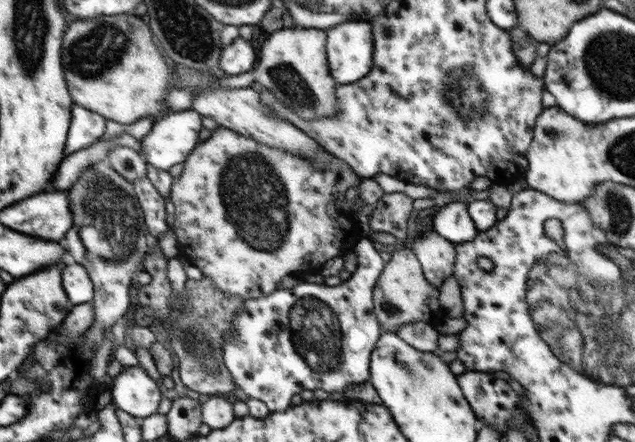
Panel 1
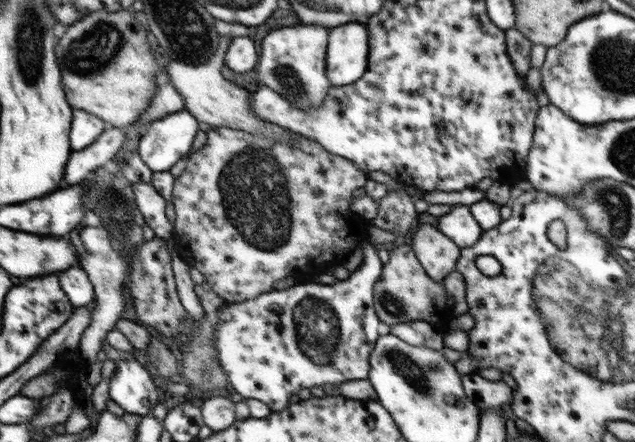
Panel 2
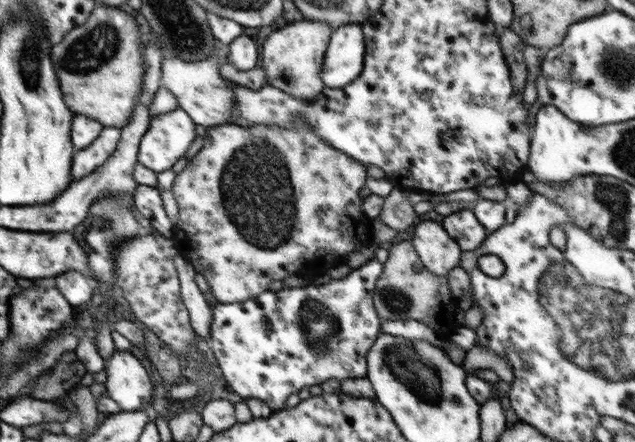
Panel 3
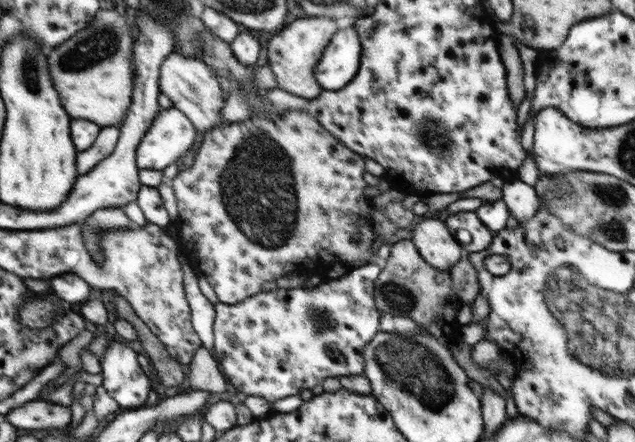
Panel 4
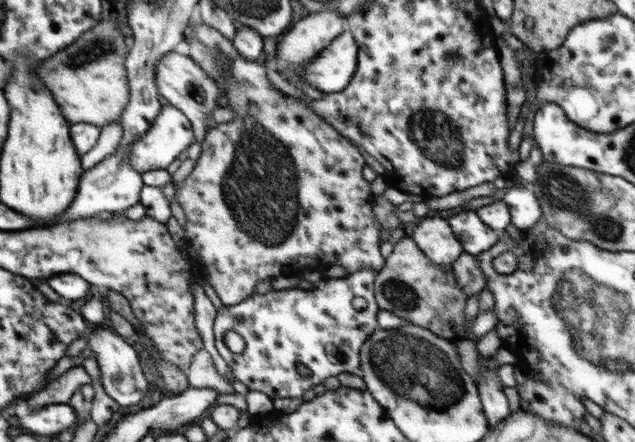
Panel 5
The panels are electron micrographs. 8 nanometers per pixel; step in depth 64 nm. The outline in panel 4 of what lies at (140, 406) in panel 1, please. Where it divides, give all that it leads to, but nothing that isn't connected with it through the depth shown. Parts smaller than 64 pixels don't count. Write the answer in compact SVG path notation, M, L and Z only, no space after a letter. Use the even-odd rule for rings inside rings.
M114 337L107 345L102 367L102 386L122 408L139 409L148 400L150 378L138 363L138 346L118 342Z

